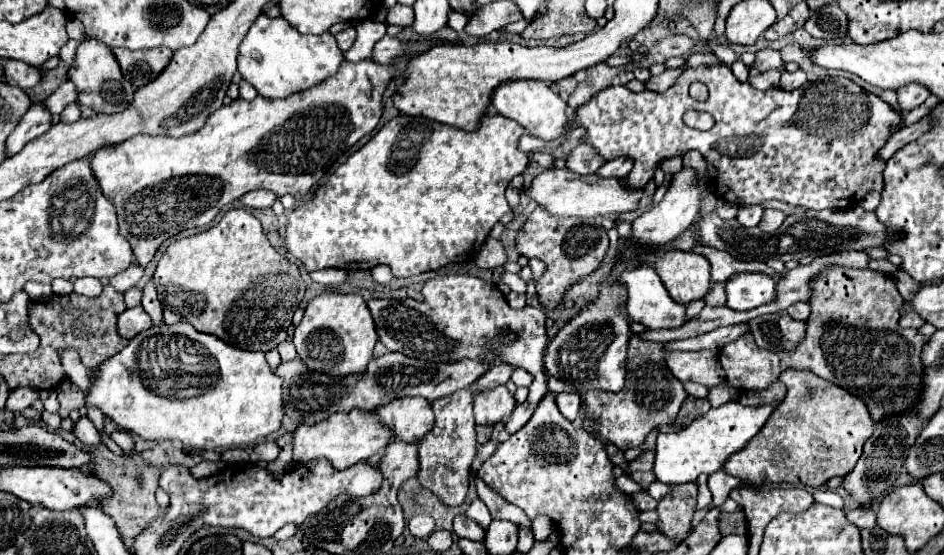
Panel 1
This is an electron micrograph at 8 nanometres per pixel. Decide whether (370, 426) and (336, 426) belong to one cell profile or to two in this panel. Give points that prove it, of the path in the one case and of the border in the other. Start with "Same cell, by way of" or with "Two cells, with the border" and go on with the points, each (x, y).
Same cell, by way of (350, 441)

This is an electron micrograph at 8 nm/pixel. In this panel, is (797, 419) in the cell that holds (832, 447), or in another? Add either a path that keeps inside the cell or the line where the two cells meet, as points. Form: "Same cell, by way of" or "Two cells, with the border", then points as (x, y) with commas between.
Same cell, by way of (835, 445)

